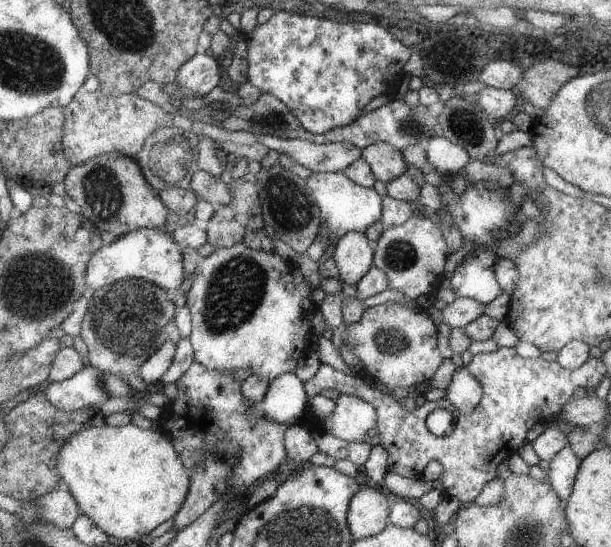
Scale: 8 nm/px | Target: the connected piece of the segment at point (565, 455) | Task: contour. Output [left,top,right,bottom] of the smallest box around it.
[546,445,582,502]

